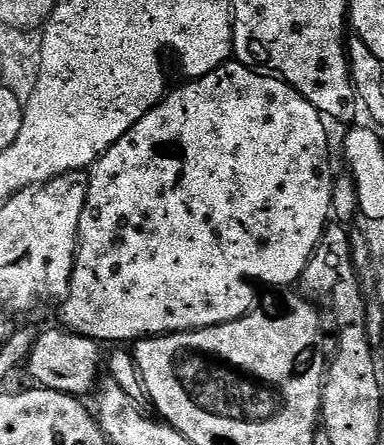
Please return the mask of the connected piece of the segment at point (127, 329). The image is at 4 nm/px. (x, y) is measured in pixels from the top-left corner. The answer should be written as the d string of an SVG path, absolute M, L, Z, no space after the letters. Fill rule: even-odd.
M227 61L222 66L217 67L212 73L200 75L191 78L191 80L191 83L184 84L179 91L171 90L163 98L162 102L155 105L144 117L140 117L140 121L133 123L128 129L128 133L124 133L124 137L120 137L120 141L113 143L96 160L94 166L89 168L85 205L81 211L80 225L78 226L78 249L75 255L73 275L70 278L68 294L66 294L65 299L62 301L62 306L64 306L64 322L62 323L67 330L90 339L95 339L99 343L106 343L106 341L128 341L128 343L132 343L139 338L168 335L172 331L195 331L201 327L215 327L221 323L236 321L240 317L244 317L248 310L248 304L246 304L246 279L250 283L263 283L264 286L270 287L266 289L286 289L291 285L297 284L301 280L304 269L312 257L312 253L318 248L320 237L325 233L328 224L331 222L332 208L330 202L334 196L334 180L336 175L335 172L330 172L330 139L326 136L326 125L328 123L323 114L317 111L305 99L302 92L297 91L294 87L290 87L283 79L279 79L273 73L263 73L261 70L246 67L237 61Z

